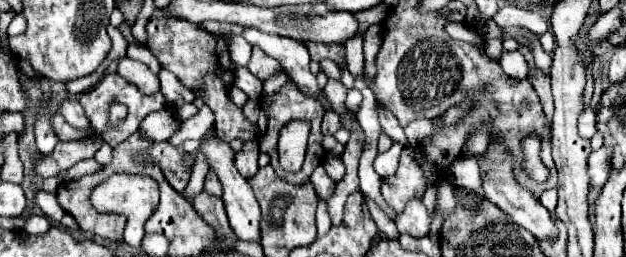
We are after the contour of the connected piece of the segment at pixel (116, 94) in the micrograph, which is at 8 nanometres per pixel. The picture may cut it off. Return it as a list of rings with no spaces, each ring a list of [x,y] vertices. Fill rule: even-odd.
[[[107,74],[99,84],[95,84],[91,90],[83,92],[83,94],[79,96],[79,102],[81,102],[83,110],[85,110],[85,114],[87,114],[89,122],[91,122],[91,126],[93,126],[93,128],[103,136],[103,140],[109,142],[109,144],[119,144],[119,142],[127,140],[133,132],[137,132],[141,120],[143,120],[149,112],[155,112],[155,110],[165,108],[165,98],[163,98],[161,92],[155,94],[155,96],[143,96],[133,84],[121,82],[121,76],[119,76],[119,74]],[[113,100],[117,100],[117,102],[121,102],[121,104],[125,104],[125,106],[129,108],[127,120],[125,120],[119,128],[113,128],[113,126],[109,124],[109,120],[107,120],[107,110],[109,110],[109,106],[111,106]]]

